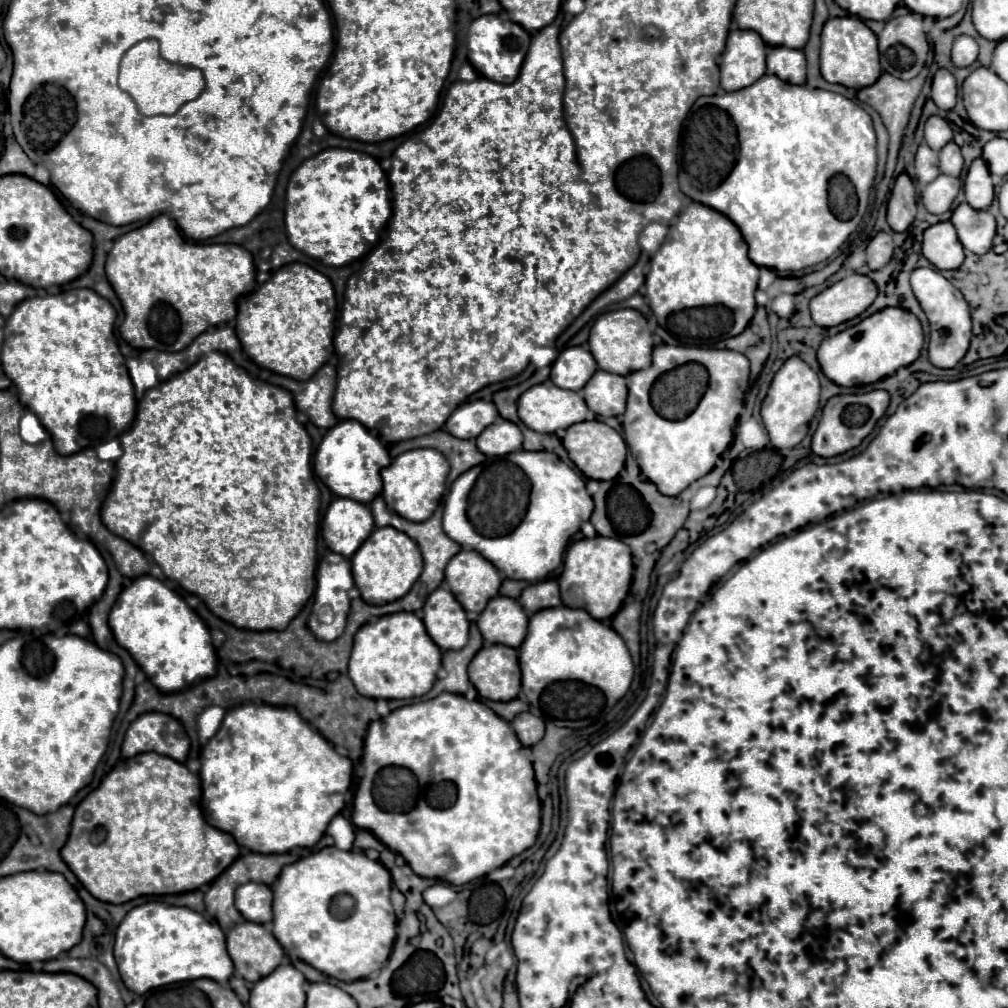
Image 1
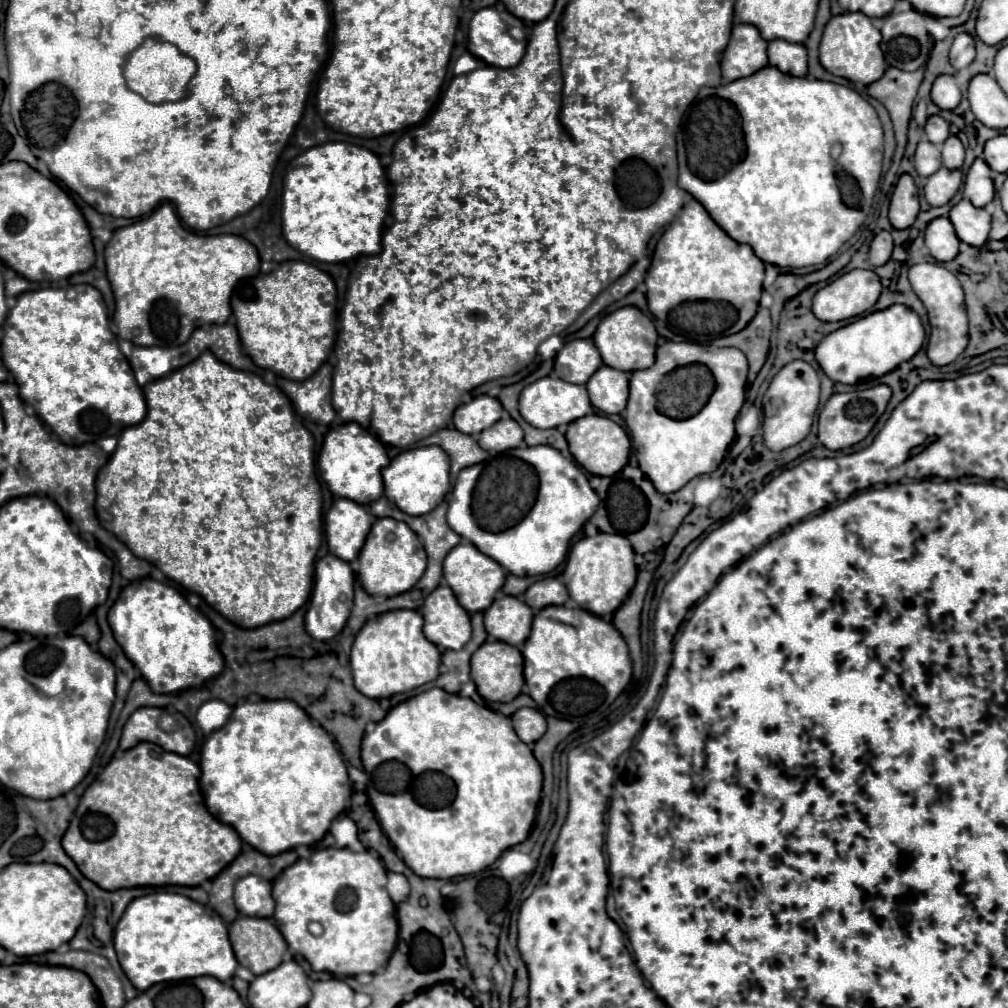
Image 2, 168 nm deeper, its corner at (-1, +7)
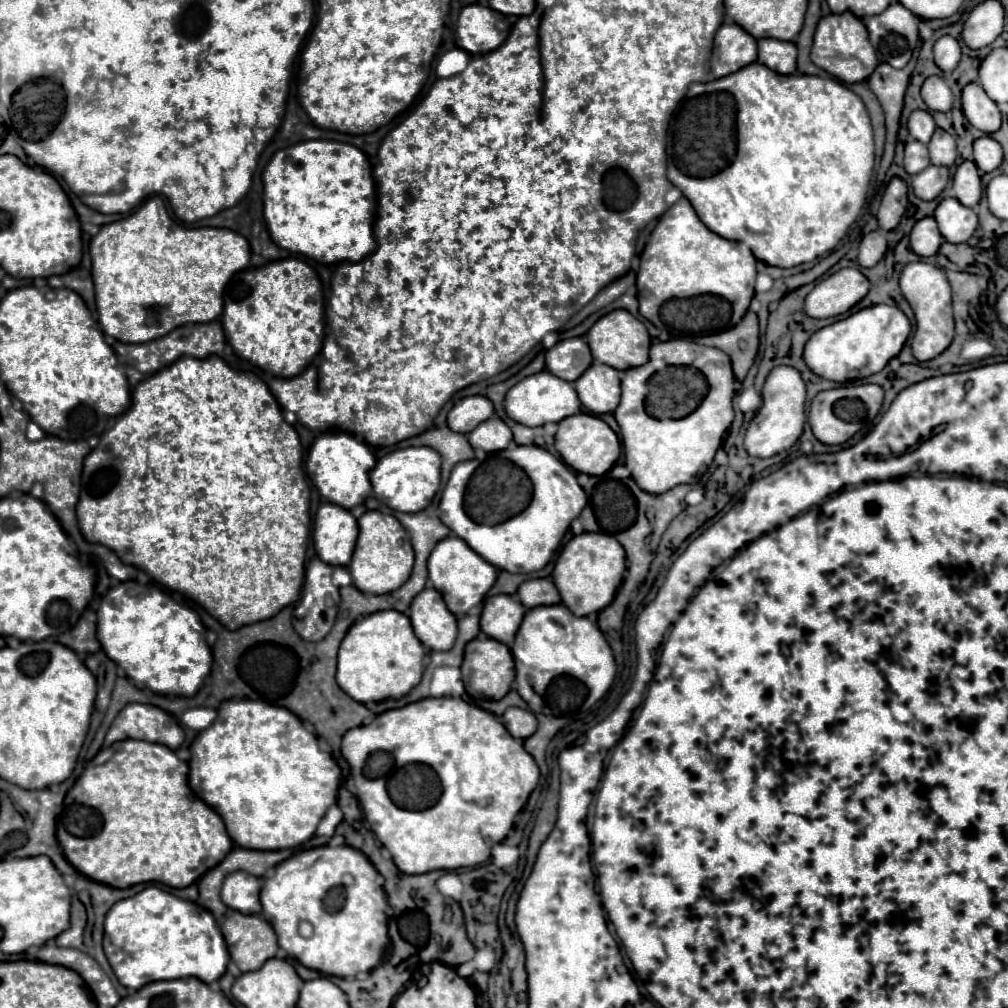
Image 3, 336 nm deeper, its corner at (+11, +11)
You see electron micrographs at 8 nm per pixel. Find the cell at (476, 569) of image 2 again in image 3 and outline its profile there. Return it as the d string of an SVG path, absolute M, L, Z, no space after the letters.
M449 535L435 545L427 567L429 585L443 595L451 613L467 613L471 607L479 605L497 579L497 569L475 551L471 551L471 547L467 547L467 543L455 535Z

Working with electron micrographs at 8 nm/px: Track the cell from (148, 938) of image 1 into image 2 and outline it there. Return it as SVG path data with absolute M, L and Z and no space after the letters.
M165 891L149 893L129 903L115 927L115 951L137 991L147 991L155 983L201 975L229 981L239 967L223 919L185 895Z

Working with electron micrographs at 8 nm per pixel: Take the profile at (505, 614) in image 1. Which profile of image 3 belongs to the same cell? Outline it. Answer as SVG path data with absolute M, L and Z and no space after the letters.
M513 595L487 597L481 611L481 631L491 639L511 645L523 615L525 607Z

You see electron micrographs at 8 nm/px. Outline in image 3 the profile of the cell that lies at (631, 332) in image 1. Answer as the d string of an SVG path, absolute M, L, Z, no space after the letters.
M615 309L615 311L603 315L587 331L587 339L589 339L587 343L589 343L593 359L599 361L599 363L605 363L609 367L615 367L615 369L639 367L639 365L647 363L647 359L649 359L647 351L649 351L649 345L651 345L651 337L645 329L645 325L625 309Z

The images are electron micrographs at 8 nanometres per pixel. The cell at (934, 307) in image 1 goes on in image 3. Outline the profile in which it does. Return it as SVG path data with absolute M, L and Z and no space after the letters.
M909 263L899 275L899 287L903 297L915 311L917 329L911 341L911 349L917 361L931 361L939 357L953 339L953 311L951 311L951 285L943 269L929 263Z

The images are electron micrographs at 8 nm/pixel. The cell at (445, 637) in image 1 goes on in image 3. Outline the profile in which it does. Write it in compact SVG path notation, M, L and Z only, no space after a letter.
M425 587L411 601L409 619L415 629L415 635L419 637L419 641L423 643L423 647L427 651L449 651L453 647L455 637L457 637L457 621L455 621L455 615L451 615L451 611L447 611L447 605L443 603L443 597L439 595L439 591L435 591L433 587Z

